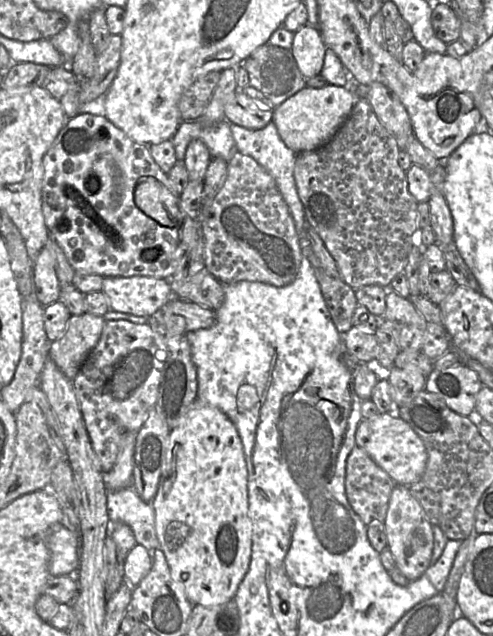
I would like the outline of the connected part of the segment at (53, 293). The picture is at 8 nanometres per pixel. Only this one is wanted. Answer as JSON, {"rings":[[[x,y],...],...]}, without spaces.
{"rings":[[[43,248],[33,263],[34,292],[42,306],[59,300],[61,286],[54,268],[53,258],[48,249]]]}

